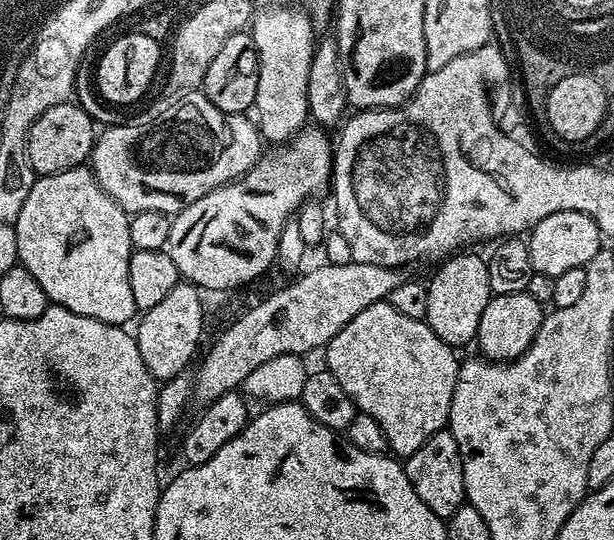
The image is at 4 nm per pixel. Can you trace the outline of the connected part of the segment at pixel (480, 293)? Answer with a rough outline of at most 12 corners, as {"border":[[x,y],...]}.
{"border":[[457,252],[428,279],[424,321],[448,346],[474,341],[493,289],[487,261]]}

